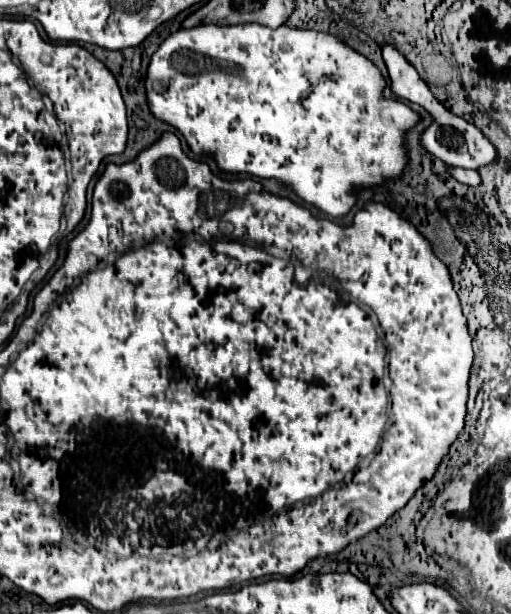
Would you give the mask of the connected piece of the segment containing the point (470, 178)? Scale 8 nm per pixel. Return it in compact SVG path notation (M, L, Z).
M447 167L449 175L455 177L459 183L465 183L465 185L479 185L481 179L479 179L479 173L477 171L471 171L471 169L457 169L457 167Z

